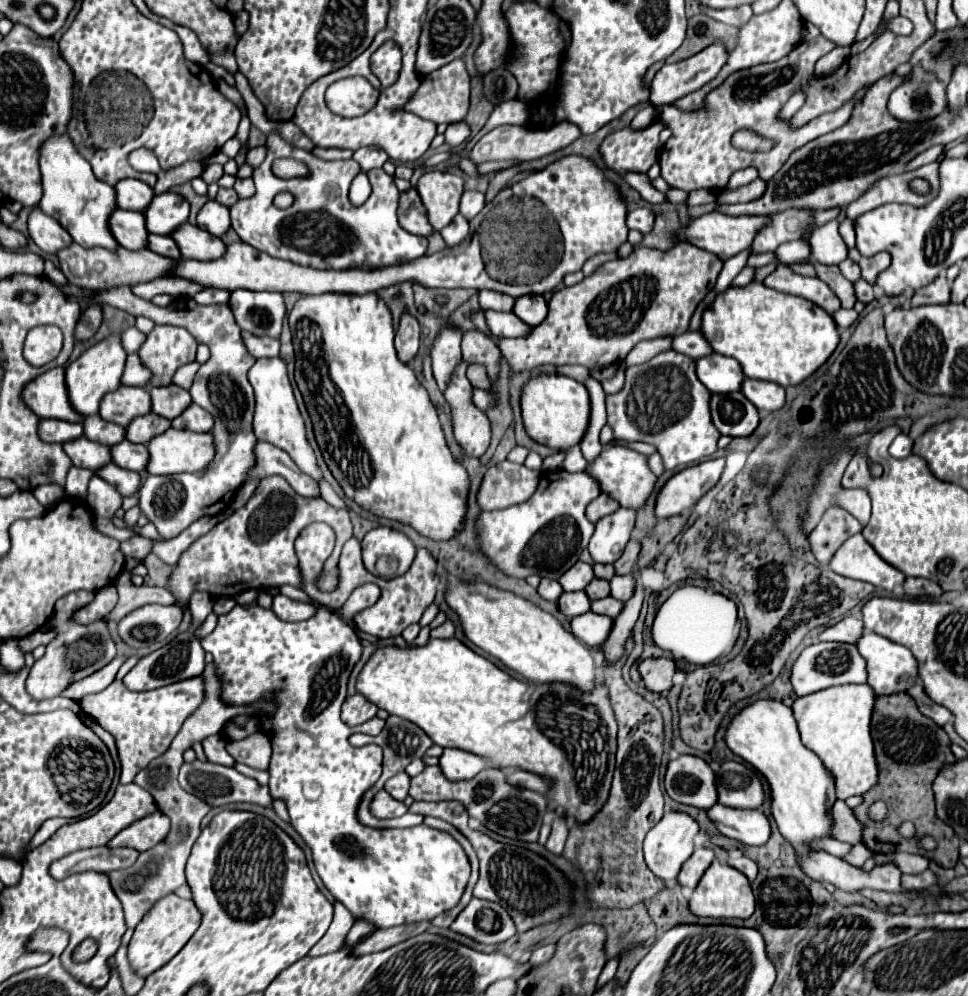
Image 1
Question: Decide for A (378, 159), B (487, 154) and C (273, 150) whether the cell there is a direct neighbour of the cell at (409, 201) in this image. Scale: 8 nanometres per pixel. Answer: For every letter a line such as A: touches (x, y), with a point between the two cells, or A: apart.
A: apart
B: apart
C: touches (401, 225)

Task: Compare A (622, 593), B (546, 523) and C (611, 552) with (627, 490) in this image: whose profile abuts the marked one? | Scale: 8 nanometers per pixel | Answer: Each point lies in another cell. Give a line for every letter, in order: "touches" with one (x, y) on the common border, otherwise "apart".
A: apart
B: touches (594, 479)
C: touches (629, 507)

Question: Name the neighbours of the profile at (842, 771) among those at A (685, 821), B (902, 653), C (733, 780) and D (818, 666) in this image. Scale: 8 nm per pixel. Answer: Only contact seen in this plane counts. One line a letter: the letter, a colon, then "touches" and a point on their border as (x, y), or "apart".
A: apart
B: touches (871, 688)
C: apart
D: touches (831, 687)

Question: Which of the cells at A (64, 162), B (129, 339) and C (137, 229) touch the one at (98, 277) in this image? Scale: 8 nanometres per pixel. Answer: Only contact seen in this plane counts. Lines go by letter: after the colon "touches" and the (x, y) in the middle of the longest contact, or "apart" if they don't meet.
A: touches (94, 246)
B: apart
C: touches (130, 249)

